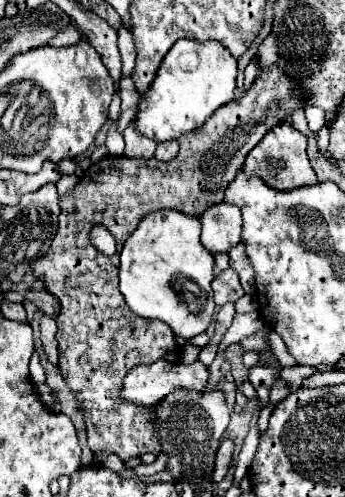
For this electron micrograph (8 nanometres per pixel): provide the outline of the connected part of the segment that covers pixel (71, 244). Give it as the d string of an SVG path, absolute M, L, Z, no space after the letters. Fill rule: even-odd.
M275 66L261 72L251 88L243 94L239 94L233 102L227 102L201 126L201 130L193 130L193 134L185 134L179 138L179 154L177 158L169 162L161 162L157 158L129 158L129 156L105 156L97 164L91 164L81 182L75 186L71 196L61 198L61 214L59 214L59 228L51 242L51 248L47 254L42 255L33 262L33 274L41 276L46 282L46 287L55 298L61 302L61 314L57 316L57 342L59 342L59 370L71 390L77 394L77 400L81 404L81 410L85 414L85 424L89 426L89 448L99 452L111 452L119 456L123 462L135 456L141 456L145 452L159 454L159 442L153 436L153 412L147 408L139 408L135 404L125 404L119 400L119 390L123 386L125 374L141 364L141 362L155 362L159 358L165 358L169 362L177 362L177 342L173 330L159 320L143 320L135 316L129 306L125 304L123 294L119 292L119 250L123 248L123 242L127 236L135 230L137 222L161 208L173 208L181 210L193 216L199 216L207 206L221 202L223 192L229 186L229 182L235 178L237 170L243 166L245 156L251 148L259 144L259 140L277 124L283 122L285 116L291 114L291 110L301 108L303 98L301 92L295 88L291 78L287 78L283 72L279 72ZM93 222L103 224L117 240L117 252L113 256L103 256L95 250L95 246L89 242L89 226Z

